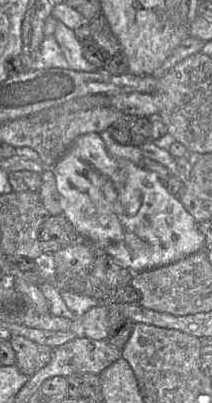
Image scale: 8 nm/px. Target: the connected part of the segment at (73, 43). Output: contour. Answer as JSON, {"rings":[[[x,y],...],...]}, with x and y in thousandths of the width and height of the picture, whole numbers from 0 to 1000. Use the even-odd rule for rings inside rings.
{"rings":[[[269,52],[255,89],[325,161],[330,174],[434,179],[472,169],[415,154],[392,139],[392,112],[349,87],[349,74]]]}

